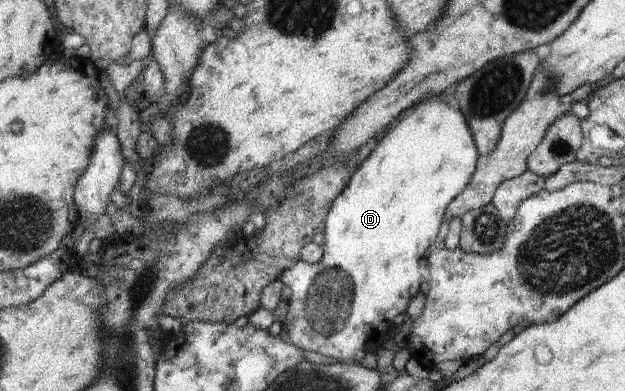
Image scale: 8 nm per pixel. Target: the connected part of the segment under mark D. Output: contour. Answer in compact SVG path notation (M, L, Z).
M442 95L426 98L420 104L416 103L409 108L408 116L402 117L386 129L385 135L378 140L378 144L374 150L370 152L364 162L356 168L356 172L352 174L350 182L346 188L340 193L340 196L334 200L330 212L326 218L322 220L321 228L324 230L325 238L322 244L322 260L314 264L298 261L292 268L283 272L279 279L292 290L291 297L288 302L288 313L285 322L282 324L285 339L290 341L294 346L298 346L303 350L310 350L322 356L331 357L340 363L360 363L360 361L368 353L376 353L388 340L391 328L394 327L392 320L398 314L406 314L408 308L408 300L414 298L418 292L422 291L422 285L426 282L426 275L422 266L426 259L427 253L434 248L434 242L438 238L438 228L443 221L443 216L447 212L448 205L458 194L462 194L462 190L470 184L474 174L478 157L476 144L472 140L472 132L466 124L464 114L460 112L460 107L455 101L446 102Z

